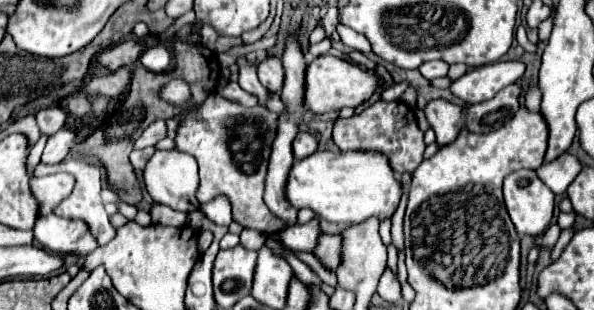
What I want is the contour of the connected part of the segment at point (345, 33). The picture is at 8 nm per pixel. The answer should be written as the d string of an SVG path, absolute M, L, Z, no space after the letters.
M342 23L336 25L336 31L338 31L340 41L342 41L344 45L348 45L348 47L352 47L352 49L356 49L356 51L362 51L362 53L372 53L372 47L370 47L370 43L368 43L368 39L366 39L364 35L356 33L354 29L350 29L350 27L342 25Z

